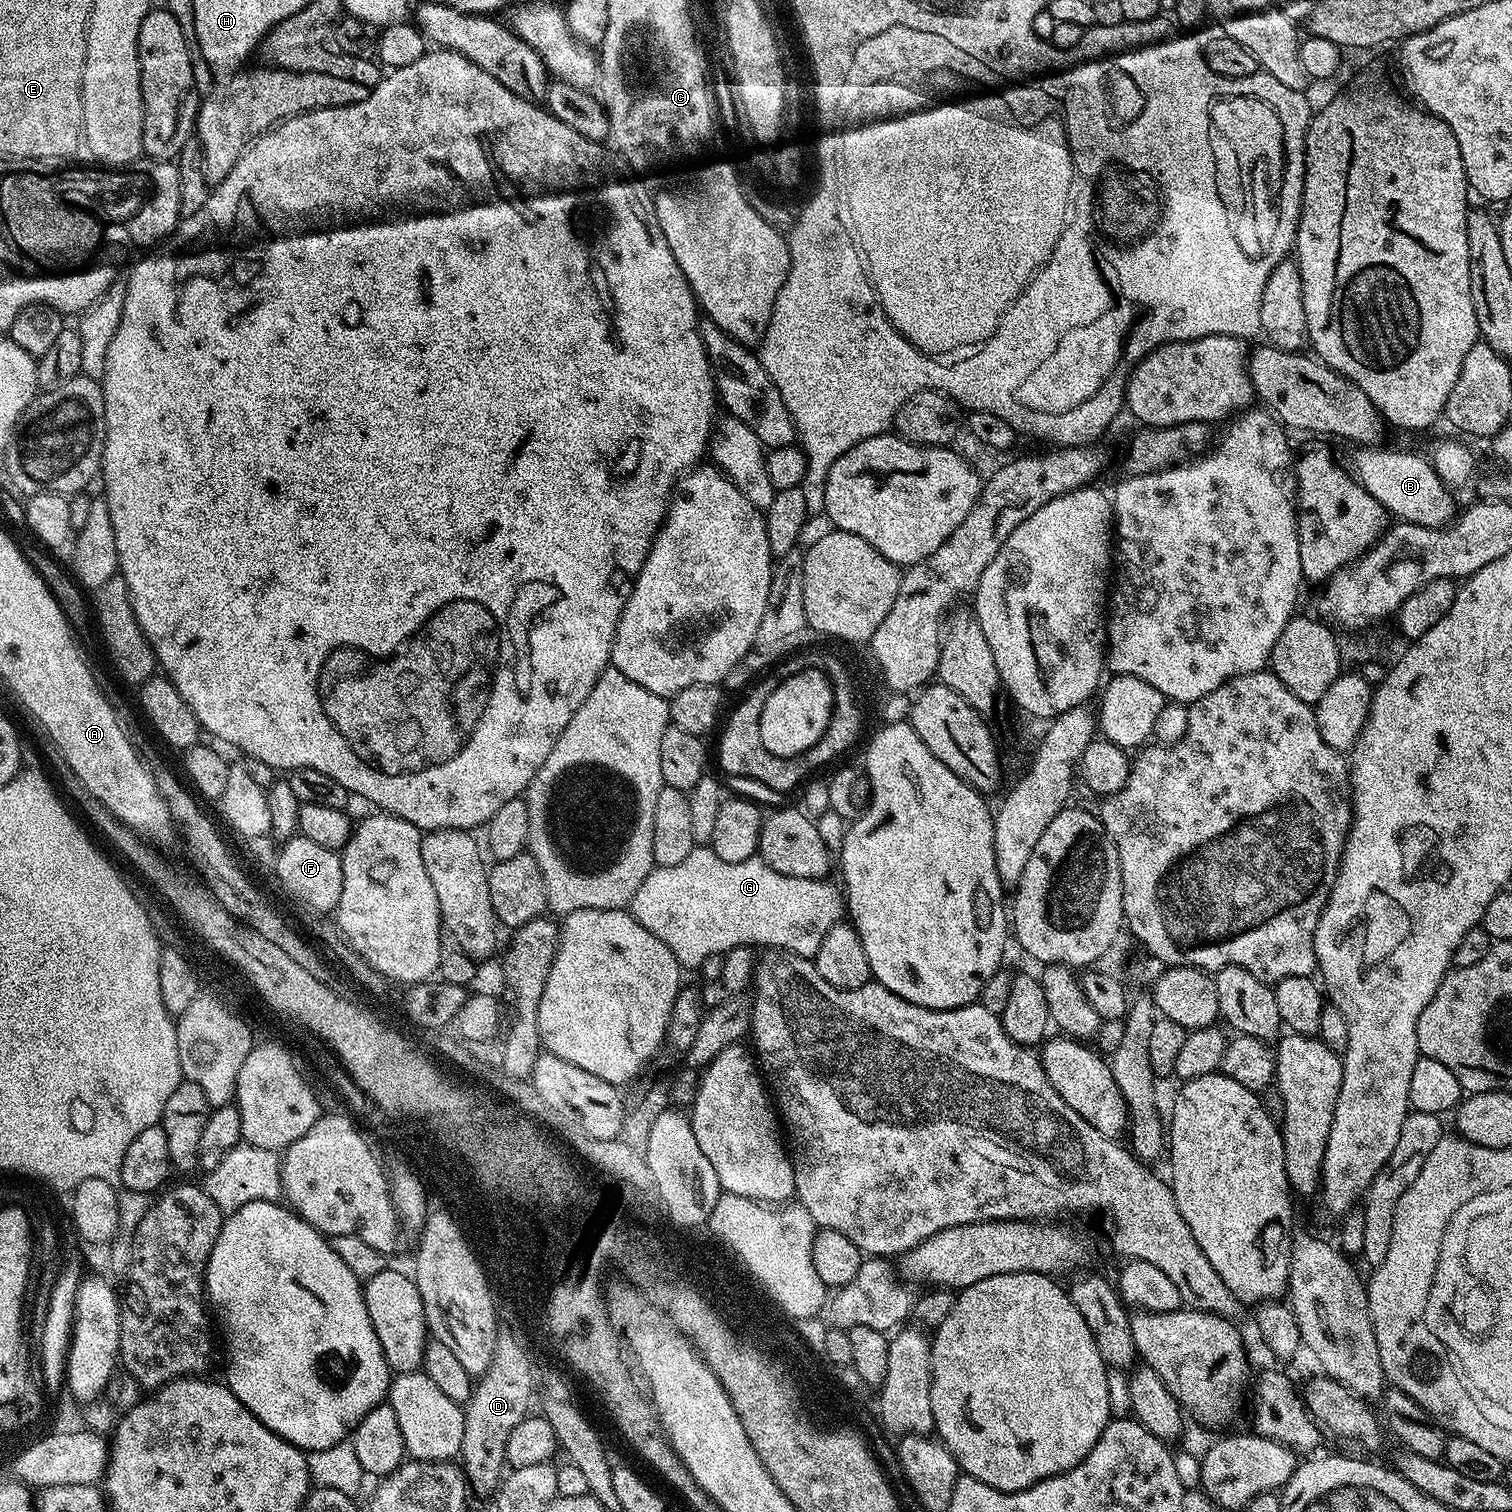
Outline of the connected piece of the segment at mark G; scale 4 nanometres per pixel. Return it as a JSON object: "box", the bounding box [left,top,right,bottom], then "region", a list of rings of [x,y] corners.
{"box":[630,846,846,970],"region":[[[697,846],[690,854],[686,854],[686,859],[683,862],[678,862],[678,866],[655,867],[646,878],[646,882],[642,882],[642,886],[638,886],[630,905],[630,911],[632,917],[638,922],[642,922],[642,926],[646,926],[646,930],[650,930],[650,934],[654,934],[662,942],[666,942],[670,954],[674,954],[674,958],[684,970],[688,970],[688,968],[699,969],[700,964],[706,962],[706,958],[726,954],[731,948],[757,946],[756,944],[768,944],[764,946],[772,950],[783,950],[793,956],[812,958],[815,957],[818,946],[822,946],[822,938],[826,938],[826,934],[834,925],[841,923],[846,912],[845,893],[837,885],[836,889],[830,881],[831,879],[828,878],[815,880],[814,878],[794,878],[786,874],[778,874],[778,870],[774,870],[765,860],[759,858],[753,858],[746,862],[722,862],[722,858],[718,858],[718,854],[714,854],[711,847]]]}

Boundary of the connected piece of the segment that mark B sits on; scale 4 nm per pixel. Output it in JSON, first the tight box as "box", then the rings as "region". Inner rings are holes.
{"box":[1348,445,1456,528],"region":[[[1363,445],[1352,450],[1348,468],[1357,482],[1399,521],[1427,528],[1445,527],[1456,512],[1453,491],[1438,478],[1431,461],[1425,455],[1384,447]]]}

